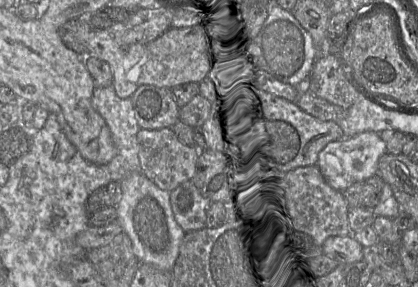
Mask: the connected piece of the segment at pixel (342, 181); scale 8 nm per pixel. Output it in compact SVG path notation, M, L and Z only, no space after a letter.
M367 131L348 139L331 141L320 151L316 165L327 184L342 192L352 184L377 174L378 161L385 153L386 144L379 133Z

